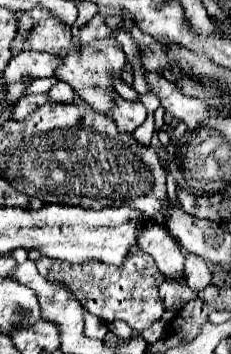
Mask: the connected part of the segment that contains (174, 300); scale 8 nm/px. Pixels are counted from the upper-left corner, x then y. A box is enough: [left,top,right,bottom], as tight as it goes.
[159,280,197,306]

